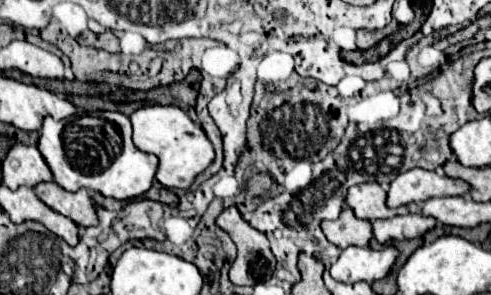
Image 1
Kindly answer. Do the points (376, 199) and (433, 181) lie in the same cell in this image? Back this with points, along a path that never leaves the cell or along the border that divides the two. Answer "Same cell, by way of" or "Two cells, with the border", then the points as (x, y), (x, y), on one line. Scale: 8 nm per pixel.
Two cells, with the border (386, 188), (386, 206), (388, 206), (388, 208), (397, 208), (398, 206), (403, 206), (404, 204), (409, 203), (416, 203), (421, 205)

